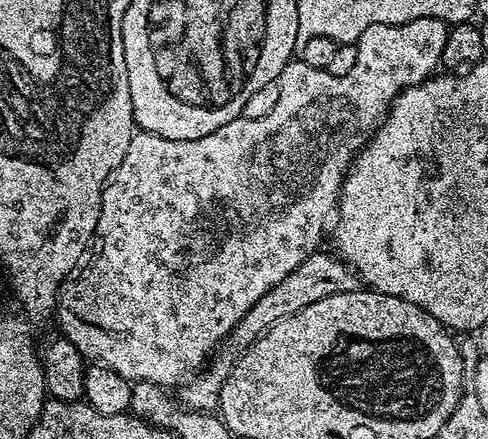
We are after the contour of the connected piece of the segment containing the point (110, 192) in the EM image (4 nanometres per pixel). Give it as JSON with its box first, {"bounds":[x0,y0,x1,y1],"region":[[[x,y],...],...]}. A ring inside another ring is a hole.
{"bounds":[56,17,451,387],"region":[[[429,17],[428,19],[412,19],[408,23],[393,25],[392,23],[376,23],[368,27],[358,36],[356,42],[358,54],[356,67],[348,71],[348,75],[332,75],[327,69],[310,67],[301,59],[291,59],[278,76],[280,95],[276,107],[264,115],[264,119],[248,119],[237,117],[234,121],[224,123],[212,135],[204,135],[200,139],[164,139],[160,135],[135,132],[132,143],[128,143],[128,151],[124,151],[124,159],[120,159],[120,167],[110,175],[102,190],[102,210],[98,216],[96,242],[98,254],[90,265],[90,270],[83,277],[75,276],[67,280],[58,291],[56,314],[61,336],[71,341],[82,352],[83,358],[94,363],[101,363],[106,368],[116,371],[131,383],[137,381],[151,381],[158,387],[170,387],[178,380],[189,378],[197,374],[211,360],[212,354],[219,348],[218,344],[225,342],[230,333],[244,319],[248,310],[254,306],[262,296],[276,283],[300,263],[304,263],[311,255],[319,252],[322,241],[322,232],[326,229],[326,220],[335,216],[338,208],[338,199],[342,191],[342,181],[350,168],[350,162],[358,156],[359,149],[370,140],[374,130],[382,124],[387,109],[395,97],[409,85],[418,85],[435,76],[436,70],[442,65],[444,43],[448,39],[451,26],[445,21]]]}

